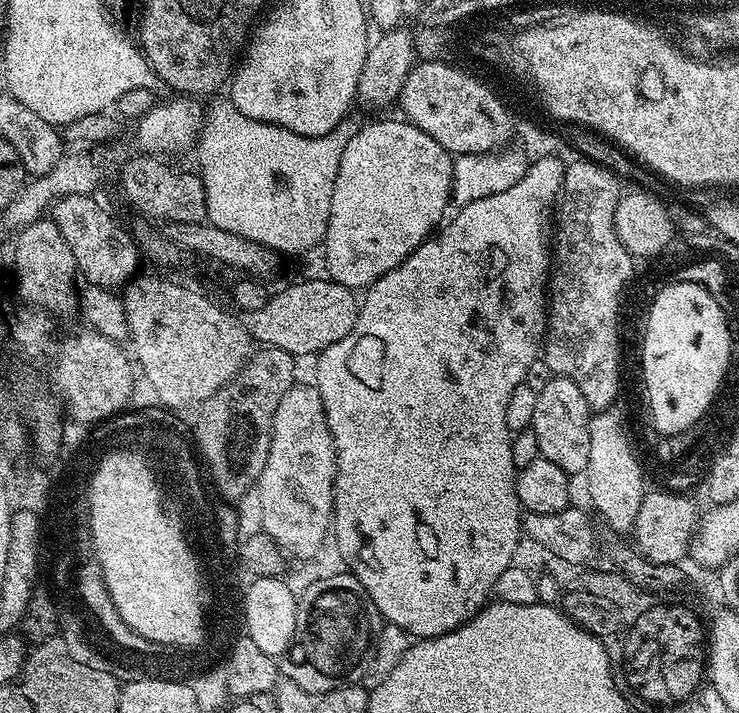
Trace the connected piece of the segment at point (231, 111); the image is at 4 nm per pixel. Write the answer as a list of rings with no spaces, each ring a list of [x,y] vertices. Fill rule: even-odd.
[[[224,98],[224,100],[215,100],[213,99],[211,101],[211,103],[213,102],[212,105],[207,105],[206,119],[203,121],[199,139],[194,144],[194,151],[196,150],[196,156],[200,159],[198,175],[204,181],[206,210],[208,211],[206,217],[207,223],[213,224],[218,230],[226,230],[230,234],[238,234],[238,238],[246,238],[250,242],[258,242],[262,246],[274,250],[277,254],[283,254],[285,257],[287,257],[286,255],[296,256],[299,252],[308,252],[315,244],[317,247],[323,241],[326,230],[328,229],[330,198],[334,194],[334,182],[338,174],[338,162],[342,162],[342,150],[346,150],[348,136],[340,130],[331,132],[330,134],[322,134],[321,136],[294,134],[277,124],[266,124],[264,122],[258,122],[254,118],[246,118],[246,114],[242,114],[234,107],[231,99]]]

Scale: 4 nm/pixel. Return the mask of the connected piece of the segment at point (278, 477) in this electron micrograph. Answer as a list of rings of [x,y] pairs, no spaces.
[[[297,382],[293,384],[290,390],[286,390],[282,402],[278,402],[278,411],[274,413],[274,426],[272,427],[272,437],[270,438],[270,454],[266,458],[266,466],[262,470],[260,479],[256,481],[254,489],[254,497],[260,503],[260,524],[263,535],[268,536],[271,540],[280,547],[280,551],[287,554],[289,557],[297,556],[298,559],[304,560],[308,556],[314,555],[321,546],[324,539],[329,539],[330,529],[334,524],[334,489],[336,486],[336,451],[334,450],[334,442],[332,435],[328,429],[326,422],[326,414],[322,406],[322,398],[320,392],[311,383],[303,384]]]

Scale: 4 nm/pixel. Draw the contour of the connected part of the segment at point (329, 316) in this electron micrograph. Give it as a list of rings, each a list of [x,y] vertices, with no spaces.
[[[323,279],[304,280],[292,284],[278,294],[273,293],[262,310],[245,313],[242,325],[252,340],[267,347],[286,350],[287,353],[297,358],[303,358],[308,354],[310,356],[317,355],[326,346],[335,345],[341,341],[353,329],[353,324],[357,321],[360,304],[357,295],[351,289],[331,279]]]

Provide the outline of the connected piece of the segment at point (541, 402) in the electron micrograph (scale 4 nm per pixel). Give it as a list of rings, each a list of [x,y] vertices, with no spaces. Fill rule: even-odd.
[[[553,376],[552,380],[546,382],[546,386],[542,386],[542,390],[537,392],[536,397],[538,403],[534,405],[534,418],[530,430],[538,438],[541,457],[554,462],[554,466],[558,466],[558,470],[567,472],[569,477],[576,478],[579,472],[580,475],[587,473],[590,462],[590,409],[586,398],[582,398],[582,390],[578,390],[578,386],[570,382],[570,378]]]

